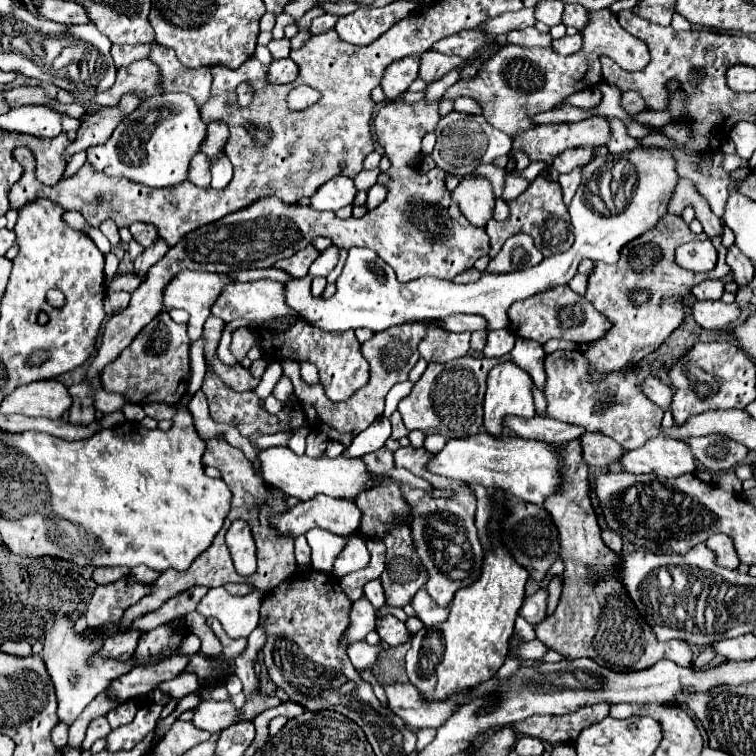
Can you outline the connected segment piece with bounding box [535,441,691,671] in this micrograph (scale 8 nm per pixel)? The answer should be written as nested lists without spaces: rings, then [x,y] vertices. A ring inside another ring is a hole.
[[[571,441],[565,445],[565,449],[559,449],[565,459],[569,459],[569,467],[565,467],[567,473],[567,481],[565,487],[561,491],[557,491],[557,495],[553,495],[553,499],[547,499],[545,509],[553,515],[553,521],[559,529],[559,543],[561,543],[561,557],[565,561],[565,571],[563,571],[563,595],[559,599],[559,605],[555,609],[553,615],[549,615],[547,619],[543,619],[539,625],[535,625],[535,633],[537,639],[541,639],[547,647],[551,647],[553,651],[559,651],[563,655],[567,655],[567,659],[575,659],[575,657],[591,657],[597,663],[601,663],[603,667],[613,667],[617,671],[639,671],[645,667],[651,667],[653,663],[657,663],[657,659],[673,659],[677,665],[691,665],[691,649],[685,641],[673,641],[673,643],[659,643],[653,629],[643,623],[641,613],[637,611],[637,607],[633,605],[629,593],[625,591],[625,585],[619,577],[619,563],[621,563],[621,555],[613,553],[603,541],[601,541],[601,529],[597,523],[597,513],[591,505],[591,497],[589,497],[589,465],[583,459],[583,451],[581,451],[581,443],[579,441]],[[589,571],[597,571],[599,579],[593,581],[589,577]]]

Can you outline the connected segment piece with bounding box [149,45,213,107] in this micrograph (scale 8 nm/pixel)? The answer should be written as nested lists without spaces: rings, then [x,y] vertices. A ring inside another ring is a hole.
[[[155,45],[149,53],[149,59],[161,67],[165,91],[185,91],[201,107],[209,99],[213,75],[209,67],[189,69],[177,57],[175,51],[163,45]]]

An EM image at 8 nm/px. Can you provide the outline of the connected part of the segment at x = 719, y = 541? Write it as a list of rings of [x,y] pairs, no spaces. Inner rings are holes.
[[[723,533],[713,535],[713,537],[709,537],[709,539],[705,541],[705,545],[717,553],[717,563],[721,563],[723,567],[729,567],[729,569],[739,567],[737,551],[735,551],[735,547],[733,547],[733,541],[731,541],[727,535],[723,535]]]

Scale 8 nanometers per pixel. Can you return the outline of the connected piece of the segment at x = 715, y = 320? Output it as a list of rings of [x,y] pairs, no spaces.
[[[695,301],[693,317],[701,327],[709,331],[721,331],[741,317],[741,307],[737,303],[727,305],[723,301]]]

